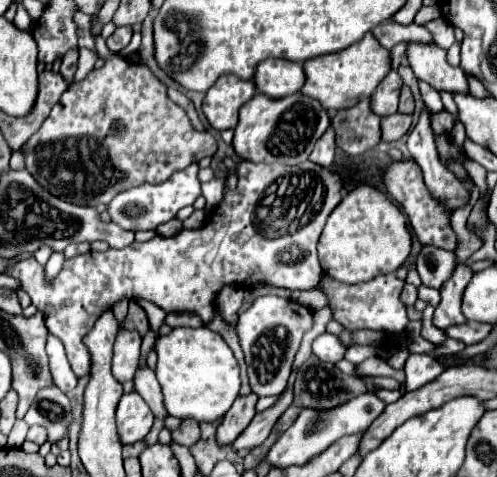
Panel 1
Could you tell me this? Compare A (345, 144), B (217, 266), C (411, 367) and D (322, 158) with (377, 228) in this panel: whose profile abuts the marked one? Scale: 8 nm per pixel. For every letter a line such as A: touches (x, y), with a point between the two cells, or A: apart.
A: apart
B: touches (322, 232)
C: apart
D: apart

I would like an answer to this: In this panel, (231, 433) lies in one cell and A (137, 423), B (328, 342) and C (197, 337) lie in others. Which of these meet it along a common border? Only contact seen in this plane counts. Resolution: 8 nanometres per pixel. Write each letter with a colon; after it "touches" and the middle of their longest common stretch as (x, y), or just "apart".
A: apart
B: apart
C: touches (228, 409)

